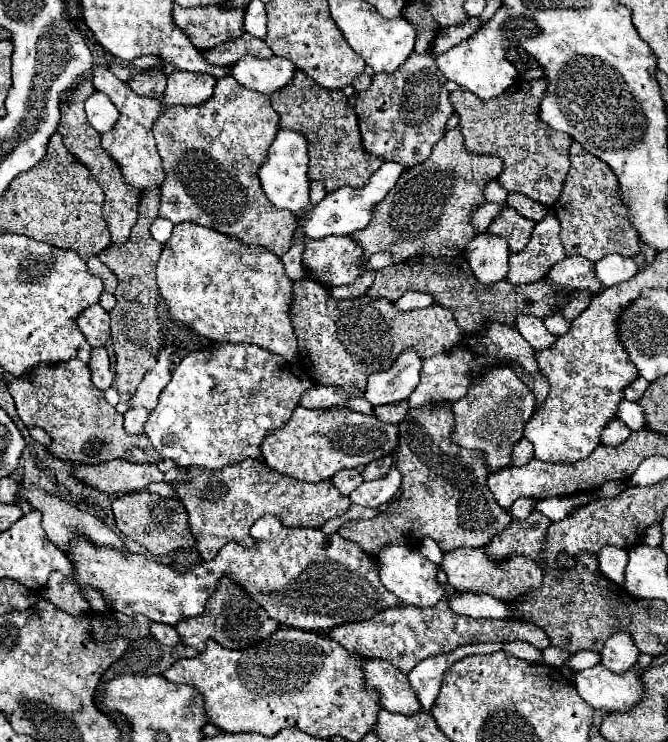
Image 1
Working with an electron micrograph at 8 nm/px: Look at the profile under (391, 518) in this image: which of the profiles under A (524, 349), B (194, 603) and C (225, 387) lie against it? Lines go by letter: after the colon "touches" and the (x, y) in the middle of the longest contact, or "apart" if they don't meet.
A: touches (430, 405)
B: touches (356, 544)
C: apart

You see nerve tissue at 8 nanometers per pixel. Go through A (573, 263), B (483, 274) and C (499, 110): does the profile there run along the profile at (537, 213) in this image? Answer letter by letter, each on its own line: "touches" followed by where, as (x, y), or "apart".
A: apart
B: apart
C: touches (530, 197)

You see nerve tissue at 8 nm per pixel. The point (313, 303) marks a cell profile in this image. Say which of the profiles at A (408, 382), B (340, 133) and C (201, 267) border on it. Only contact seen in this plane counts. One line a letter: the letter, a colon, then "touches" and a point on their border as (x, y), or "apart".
A: touches (390, 367)
B: apart
C: touches (292, 322)

